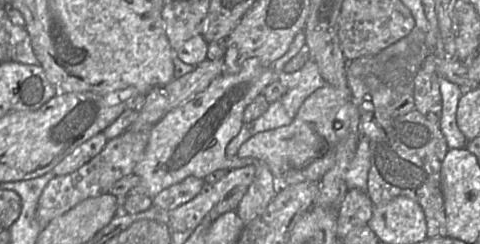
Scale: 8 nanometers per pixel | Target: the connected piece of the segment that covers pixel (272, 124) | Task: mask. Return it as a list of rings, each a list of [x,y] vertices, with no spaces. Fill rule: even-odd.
[[[280,100],[271,103],[268,110],[262,116],[242,125],[239,134],[226,147],[227,157],[235,156],[241,145],[255,134],[287,126],[291,122],[292,118],[287,114]]]

